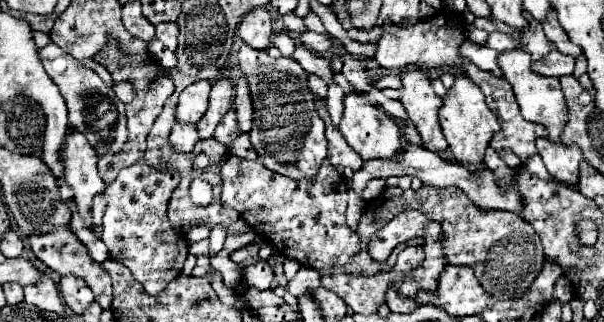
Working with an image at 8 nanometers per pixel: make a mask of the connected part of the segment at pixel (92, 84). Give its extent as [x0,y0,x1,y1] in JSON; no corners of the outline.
[39,44,127,152]

